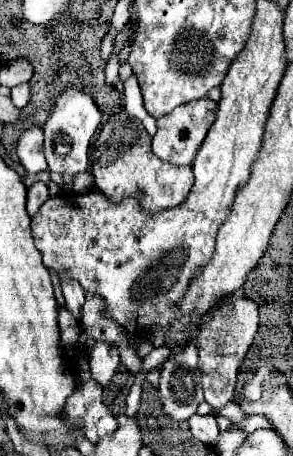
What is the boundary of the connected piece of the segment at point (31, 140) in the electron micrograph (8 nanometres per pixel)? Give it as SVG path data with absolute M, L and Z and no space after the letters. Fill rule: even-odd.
M38 126L26 128L18 140L16 154L22 162L22 166L26 168L26 172L30 172L30 174L46 170L46 158L44 158L42 142L44 142L44 136L42 136L42 128L38 128Z

